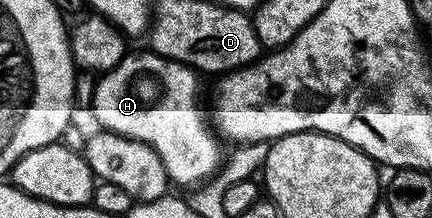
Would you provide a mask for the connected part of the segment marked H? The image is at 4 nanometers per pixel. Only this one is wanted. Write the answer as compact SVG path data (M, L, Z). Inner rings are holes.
M143 49L135 55L134 52L127 53L111 71L105 72L99 79L102 80L95 85L90 95L90 107L94 110L94 119L101 130L135 139L152 148L160 161L164 161L166 176L170 178L171 184L179 183L182 187L194 189L219 173L224 163L223 144L212 130L212 119L207 108L206 111L202 108L202 99L198 96L200 75L193 67Z

